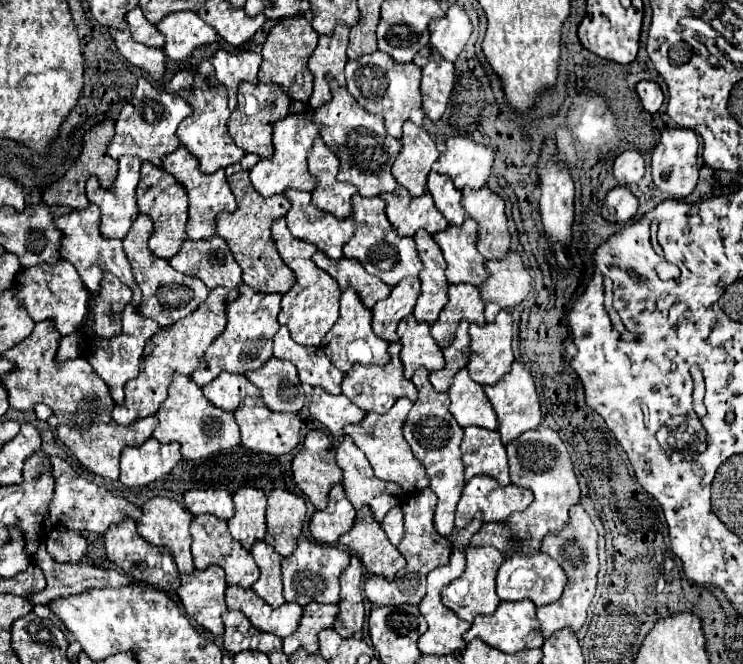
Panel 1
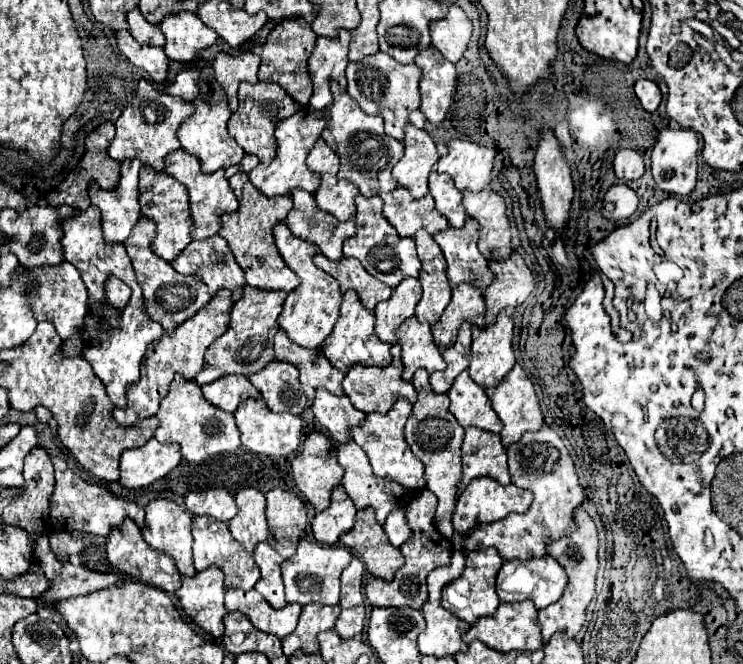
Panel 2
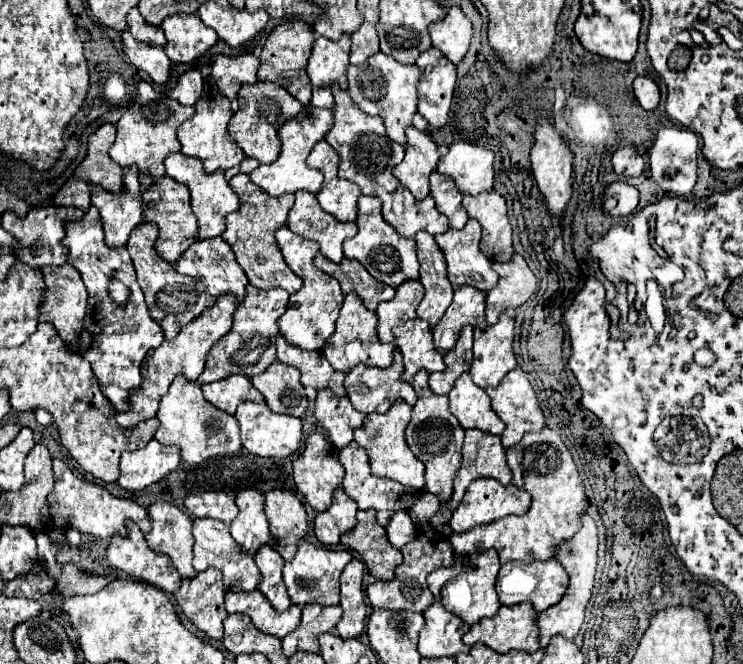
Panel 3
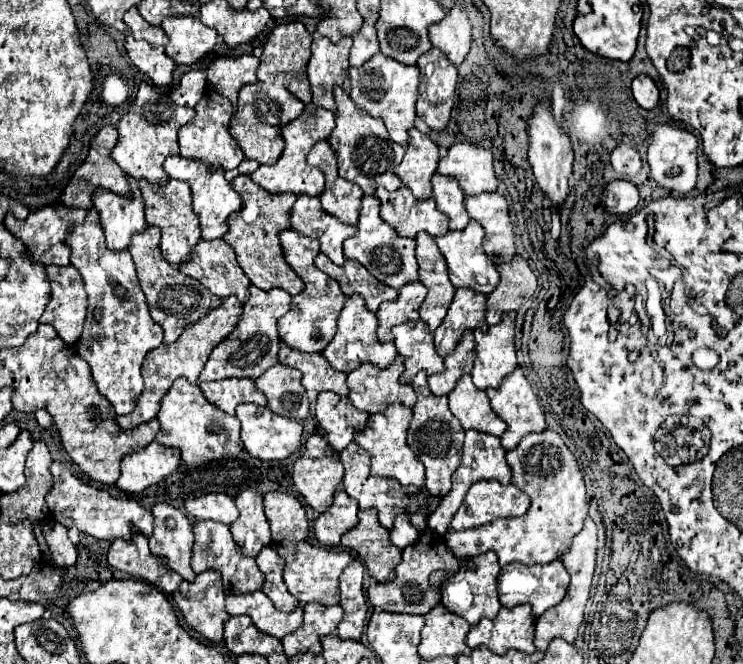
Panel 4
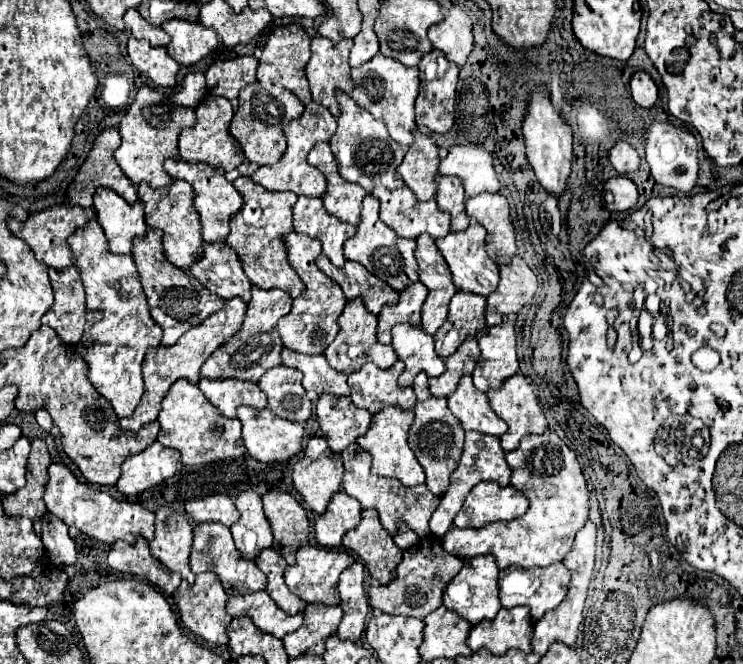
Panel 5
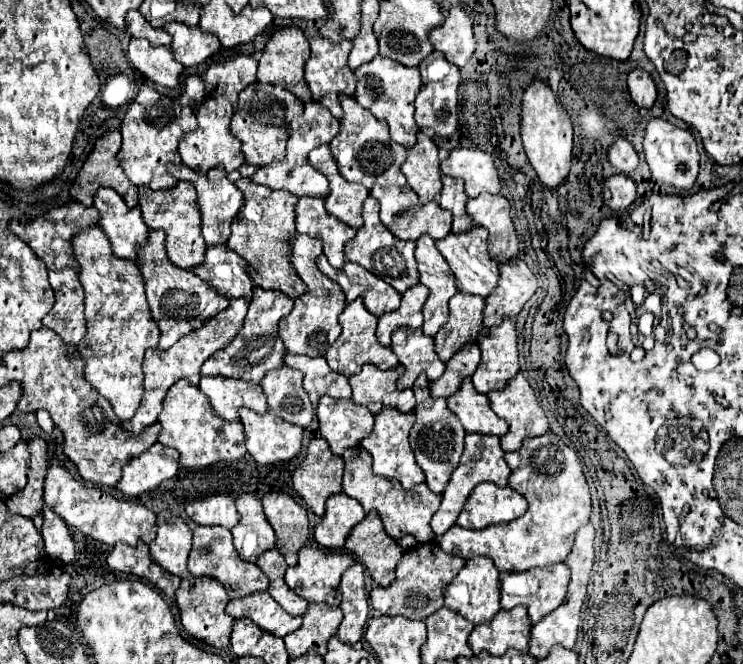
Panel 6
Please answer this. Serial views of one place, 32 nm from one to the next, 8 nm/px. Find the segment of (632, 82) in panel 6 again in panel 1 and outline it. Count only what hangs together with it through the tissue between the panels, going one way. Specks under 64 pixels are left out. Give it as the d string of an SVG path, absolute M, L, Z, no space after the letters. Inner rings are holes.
M640 82L636 86L636 92L638 92L640 102L642 102L646 112L656 114L660 110L660 106L664 102L664 94L662 94L662 88L656 82Z

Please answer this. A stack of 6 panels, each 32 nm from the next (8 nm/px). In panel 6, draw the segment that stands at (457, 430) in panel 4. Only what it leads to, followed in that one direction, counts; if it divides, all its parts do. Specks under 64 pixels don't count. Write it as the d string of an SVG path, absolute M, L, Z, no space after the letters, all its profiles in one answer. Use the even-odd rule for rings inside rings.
M426 398L424 402L416 404L414 414L416 414L416 422L410 430L410 446L416 454L420 468L426 474L426 486L432 488L432 492L442 494L450 480L450 474L454 472L454 468L458 466L458 460L462 456L466 432L464 432L460 420L456 420L456 416L448 410L446 398Z

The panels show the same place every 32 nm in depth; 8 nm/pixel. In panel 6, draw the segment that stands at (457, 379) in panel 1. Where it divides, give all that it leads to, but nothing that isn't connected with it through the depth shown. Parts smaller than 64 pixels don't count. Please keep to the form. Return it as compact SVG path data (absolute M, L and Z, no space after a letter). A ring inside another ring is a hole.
M464 378L460 390L448 398L448 408L458 416L466 432L494 436L508 432L508 424L492 412L488 396L478 392L470 378Z

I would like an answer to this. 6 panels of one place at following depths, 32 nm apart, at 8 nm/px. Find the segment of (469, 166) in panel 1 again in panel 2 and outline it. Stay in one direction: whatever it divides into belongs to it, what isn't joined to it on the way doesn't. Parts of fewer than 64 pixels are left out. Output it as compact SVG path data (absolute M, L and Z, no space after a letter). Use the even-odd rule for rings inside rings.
M456 138L448 142L448 154L440 156L434 168L440 174L452 176L458 190L468 188L472 192L480 192L490 184L494 154L496 152L492 148Z

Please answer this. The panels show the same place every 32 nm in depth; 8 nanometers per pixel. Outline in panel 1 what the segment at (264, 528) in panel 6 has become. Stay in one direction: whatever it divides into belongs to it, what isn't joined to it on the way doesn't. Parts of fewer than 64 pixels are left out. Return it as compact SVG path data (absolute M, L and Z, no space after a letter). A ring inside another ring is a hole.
M244 486L234 494L234 516L228 520L228 530L246 550L254 540L262 540L266 532L266 494L260 488Z

